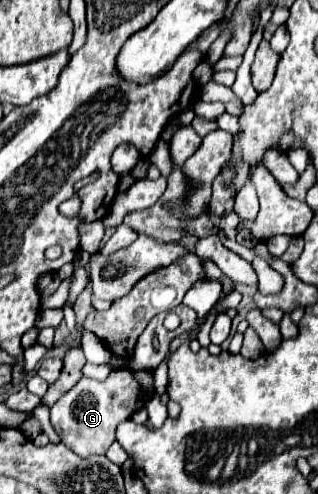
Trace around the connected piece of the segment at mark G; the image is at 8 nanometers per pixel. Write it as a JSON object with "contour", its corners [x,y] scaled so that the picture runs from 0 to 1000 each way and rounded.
{"contour":[[[358,747],[333,771],[283,771],[258,763],[189,812],[157,828],[157,848],[189,881],[195,897],[220,905],[239,921],[327,921],[340,905],[365,893],[358,872],[377,852],[415,844],[421,832],[447,828],[484,800],[484,755],[478,751],[415,751],[415,747]]]}

